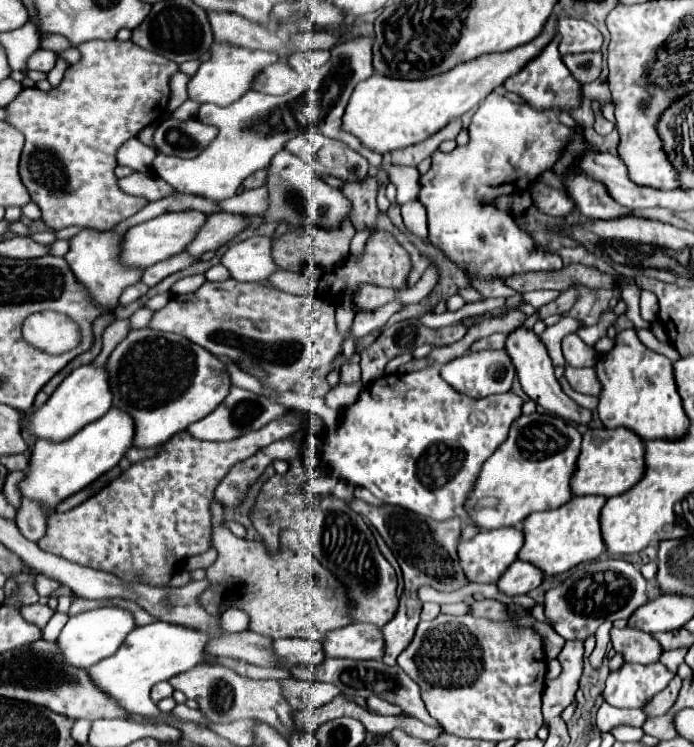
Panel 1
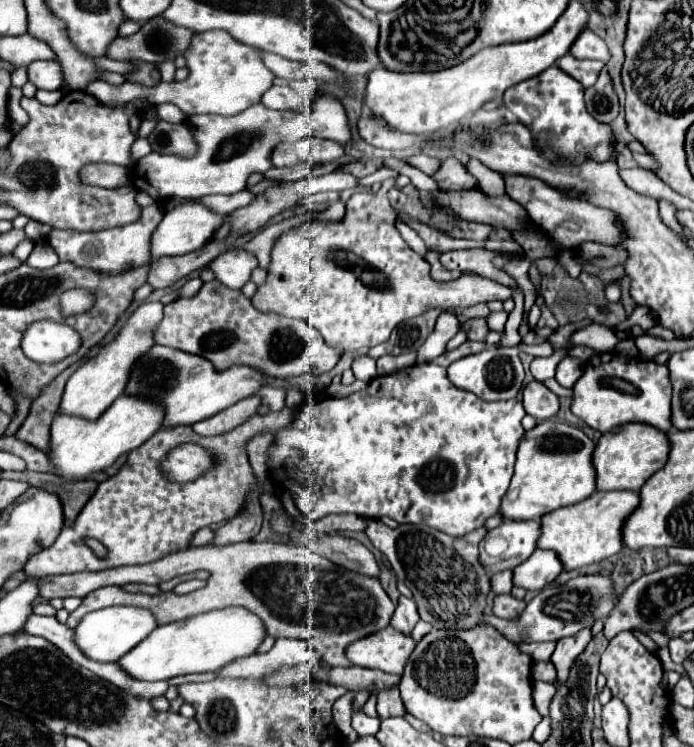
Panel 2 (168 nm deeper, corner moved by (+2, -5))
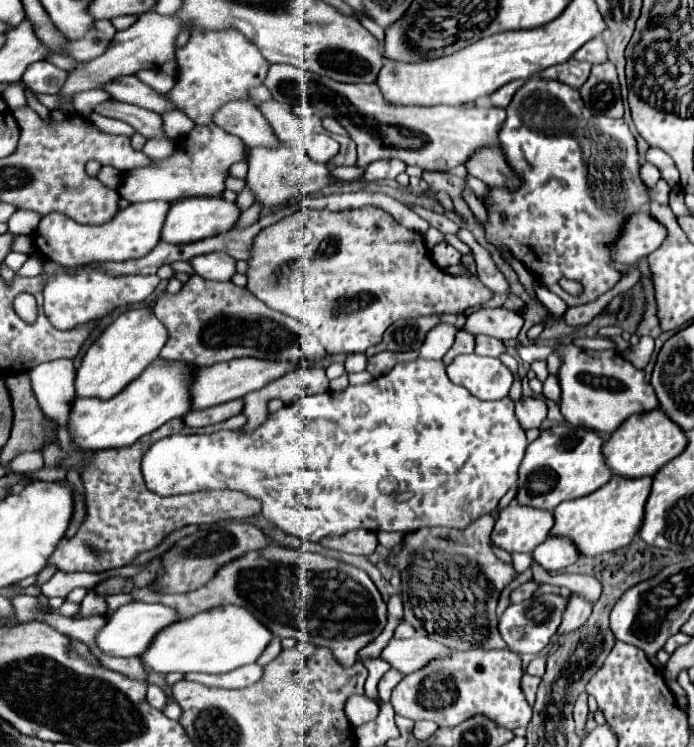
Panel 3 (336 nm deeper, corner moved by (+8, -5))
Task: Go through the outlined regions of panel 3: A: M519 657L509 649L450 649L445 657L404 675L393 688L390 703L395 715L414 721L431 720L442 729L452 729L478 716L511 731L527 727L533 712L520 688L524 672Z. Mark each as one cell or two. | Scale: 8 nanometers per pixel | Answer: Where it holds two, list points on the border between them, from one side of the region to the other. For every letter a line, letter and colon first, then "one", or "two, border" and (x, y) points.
A: one

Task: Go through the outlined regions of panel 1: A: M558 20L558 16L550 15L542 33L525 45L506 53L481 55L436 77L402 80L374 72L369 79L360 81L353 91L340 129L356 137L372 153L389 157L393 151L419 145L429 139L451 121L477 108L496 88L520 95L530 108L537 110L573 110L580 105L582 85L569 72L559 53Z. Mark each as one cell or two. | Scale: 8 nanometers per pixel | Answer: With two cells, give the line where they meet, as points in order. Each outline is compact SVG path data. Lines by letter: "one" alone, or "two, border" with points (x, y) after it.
A: two, border (556, 37), (533, 59), (529, 60), (511, 75), (501, 87)

